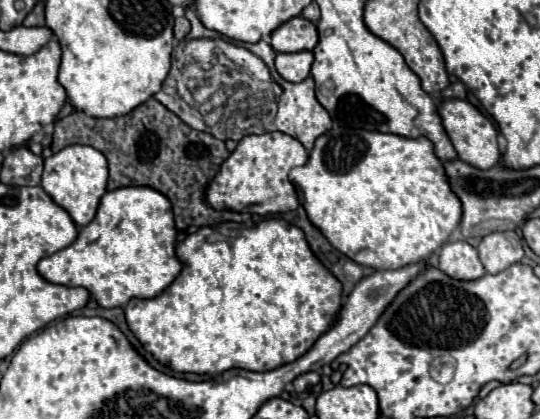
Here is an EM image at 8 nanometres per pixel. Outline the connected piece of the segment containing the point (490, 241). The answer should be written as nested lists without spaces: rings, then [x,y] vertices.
[[[490,233],[478,245],[478,255],[488,273],[500,273],[524,257],[518,233]]]

